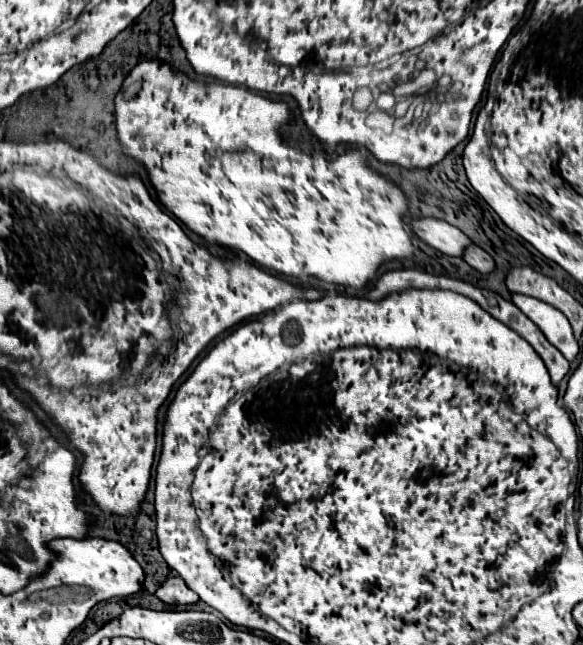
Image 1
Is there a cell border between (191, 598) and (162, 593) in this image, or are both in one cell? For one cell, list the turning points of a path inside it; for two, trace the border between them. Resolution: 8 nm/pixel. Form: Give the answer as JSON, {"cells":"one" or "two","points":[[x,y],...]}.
{"cells":"one","points":[[177,591]]}

